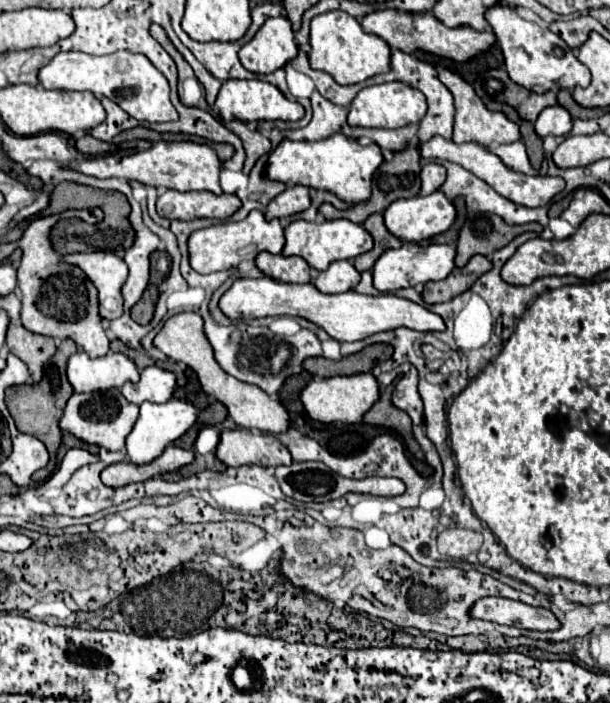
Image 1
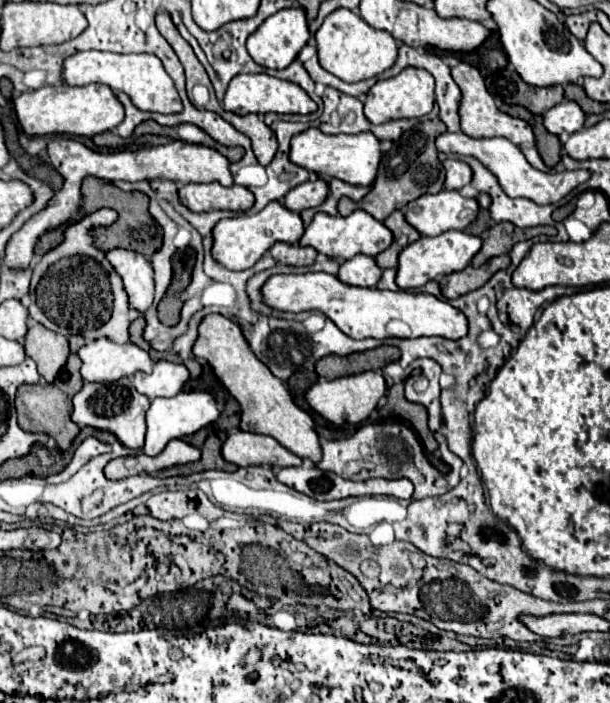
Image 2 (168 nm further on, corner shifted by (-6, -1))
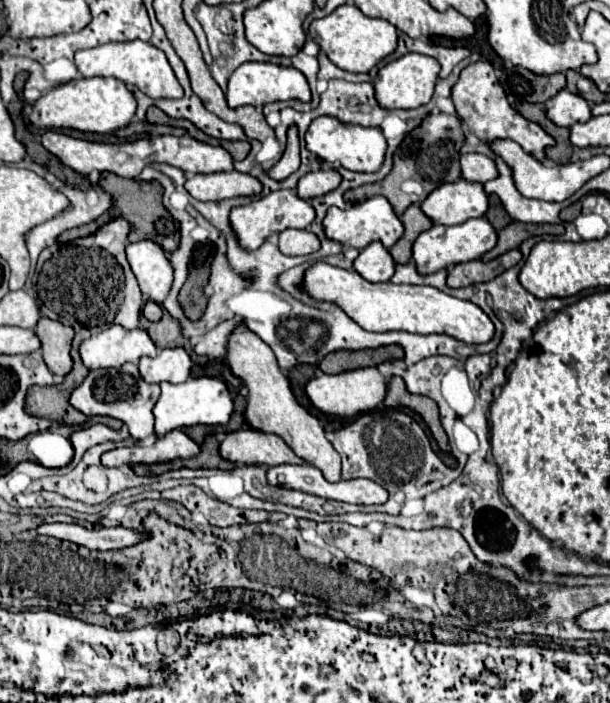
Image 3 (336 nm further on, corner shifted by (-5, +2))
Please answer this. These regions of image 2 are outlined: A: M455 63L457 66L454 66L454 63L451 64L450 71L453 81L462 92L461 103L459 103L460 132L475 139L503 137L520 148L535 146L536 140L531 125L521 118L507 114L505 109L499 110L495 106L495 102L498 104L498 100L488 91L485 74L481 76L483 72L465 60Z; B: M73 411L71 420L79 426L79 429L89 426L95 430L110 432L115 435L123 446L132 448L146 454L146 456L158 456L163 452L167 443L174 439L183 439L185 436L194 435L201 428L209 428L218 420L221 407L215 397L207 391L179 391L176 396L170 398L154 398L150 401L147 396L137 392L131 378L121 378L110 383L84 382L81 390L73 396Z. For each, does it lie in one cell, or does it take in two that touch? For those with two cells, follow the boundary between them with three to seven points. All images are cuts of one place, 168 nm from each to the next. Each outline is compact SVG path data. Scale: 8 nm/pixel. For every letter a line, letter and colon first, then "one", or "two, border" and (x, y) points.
A: one
B: two, border (150, 401), (145, 413), (145, 435), (141, 451)

